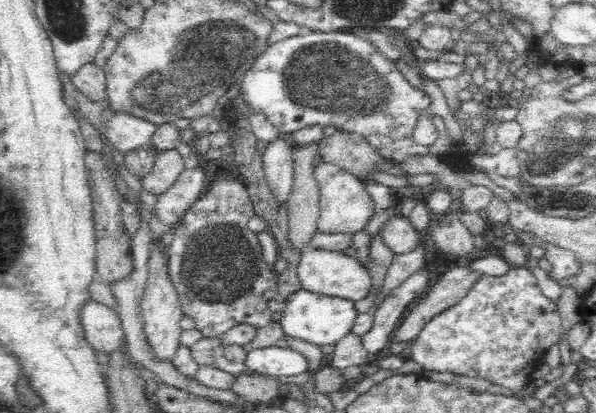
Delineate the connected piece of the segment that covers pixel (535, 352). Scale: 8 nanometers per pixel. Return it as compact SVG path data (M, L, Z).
M512 268L503 276L480 275L457 304L425 323L417 338L408 346L405 356L415 360L425 371L483 379L511 390L516 396L534 380L532 374L545 364L544 354L558 344L561 334L562 322L555 301L550 301L541 293L530 269Z

